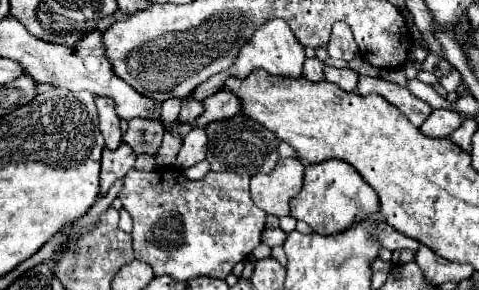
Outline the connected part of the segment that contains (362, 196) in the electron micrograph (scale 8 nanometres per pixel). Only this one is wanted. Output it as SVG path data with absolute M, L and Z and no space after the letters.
M327 160L319 164L309 164L305 168L305 180L301 192L291 200L291 216L295 220L307 222L317 234L337 234L363 220L377 214L379 202L369 184L343 160Z

